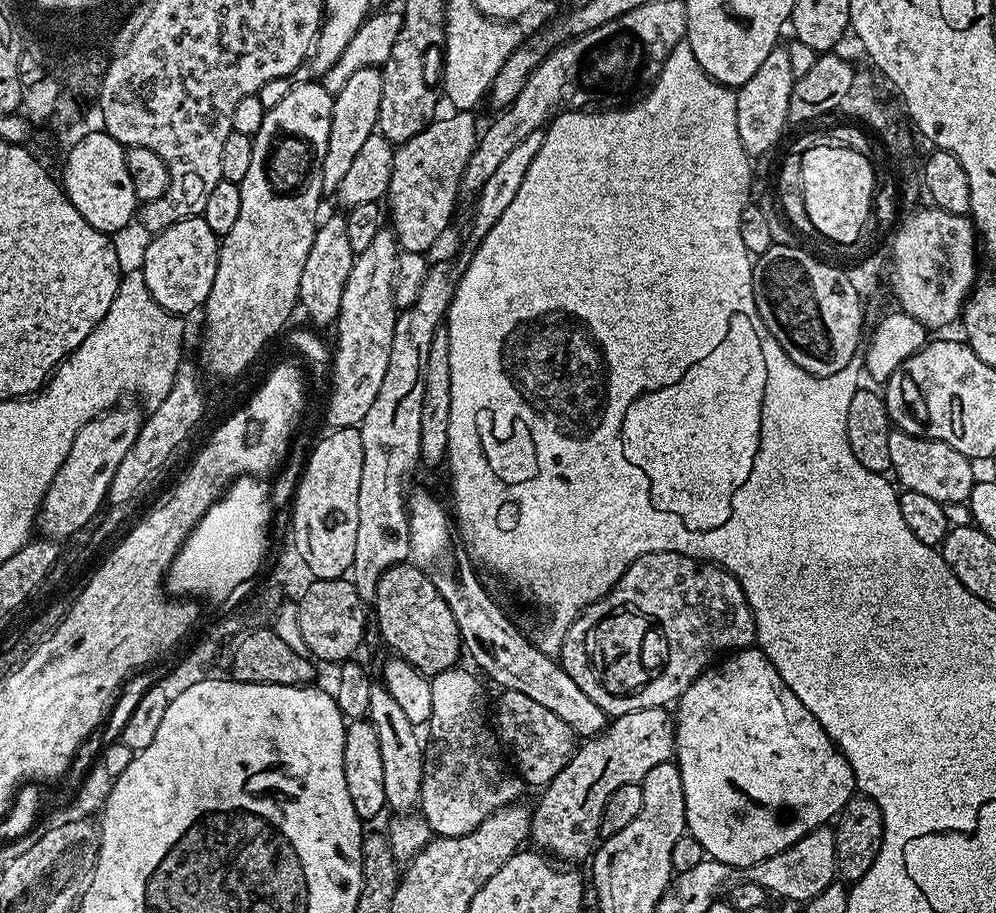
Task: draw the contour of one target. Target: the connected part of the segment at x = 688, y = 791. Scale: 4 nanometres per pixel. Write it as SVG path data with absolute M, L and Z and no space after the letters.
M759 647L741 648L705 668L704 673L680 695L674 708L674 723L676 726L674 762L680 767L682 794L686 794L687 831L698 842L702 842L705 853L711 859L728 864L731 868L739 870L754 866L762 862L765 856L773 856L794 846L794 842L798 842L798 838L802 838L810 830L823 828L829 822L835 821L840 815L842 806L846 806L848 799L857 791L854 770L850 770L850 762L846 762L846 758L840 753L836 743L828 737L818 718L814 718L814 714L810 714L810 710L806 710L802 702L798 702L798 694L794 694L794 690L790 690L790 686L782 682L782 674L774 670L774 666Z

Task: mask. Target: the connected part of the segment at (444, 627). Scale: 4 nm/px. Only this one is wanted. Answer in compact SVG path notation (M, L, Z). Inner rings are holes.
M409 562L390 566L378 582L374 607L380 636L396 651L393 653L399 659L410 662L410 666L429 678L457 667L459 660L456 659L462 656L458 623L445 598L422 570Z

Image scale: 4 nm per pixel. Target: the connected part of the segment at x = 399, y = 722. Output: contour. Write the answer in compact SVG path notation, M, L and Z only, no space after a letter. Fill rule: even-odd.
M380 682L373 683L370 690L370 710L366 718L378 733L378 746L382 753L382 782L386 785L386 805L389 809L393 808L393 813L396 814L411 813L420 803L420 791L424 781L424 765L426 763L426 748L424 756L424 748L420 745L420 736L416 733L419 732L417 725L412 724L410 718L406 718L405 712L398 707L398 701L390 694L390 690L386 690L383 683Z

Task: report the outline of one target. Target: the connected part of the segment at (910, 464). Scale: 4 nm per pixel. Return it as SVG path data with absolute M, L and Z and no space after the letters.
M893 430L890 434L890 462L891 475L898 481L901 489L926 494L934 498L934 502L943 505L967 502L970 490L978 479L978 473L972 469L975 468L973 461L958 454L954 446L946 446L946 442L911 436L899 430Z

